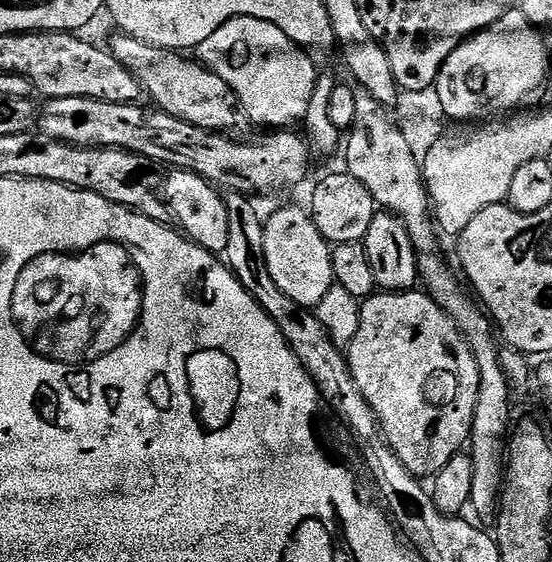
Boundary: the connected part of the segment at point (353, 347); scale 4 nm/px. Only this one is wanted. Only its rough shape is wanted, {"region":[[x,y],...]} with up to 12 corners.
{"region":[[426,292],[360,304],[345,349],[415,478],[464,452],[481,383]]}

